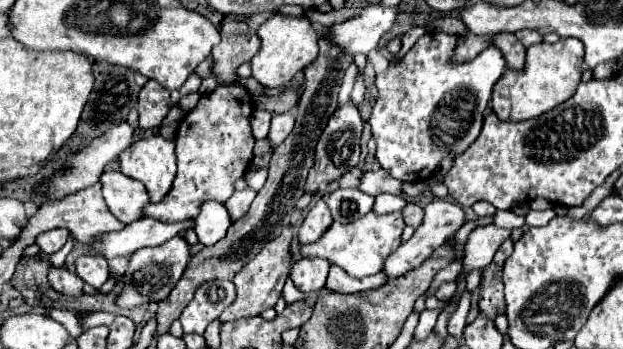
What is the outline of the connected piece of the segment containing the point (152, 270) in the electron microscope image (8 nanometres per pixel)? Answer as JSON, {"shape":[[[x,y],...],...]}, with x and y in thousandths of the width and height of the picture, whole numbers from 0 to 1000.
{"shape":[[[294,679],[271,685],[268,696],[262,696],[255,708],[236,708],[236,713],[217,719],[207,742],[207,771],[197,794],[197,828],[185,851],[185,874],[191,885],[213,885],[213,880],[223,880],[223,874],[255,868],[255,862],[268,857],[268,845],[274,840],[281,811],[291,799],[303,742],[307,742],[303,702]]]}

